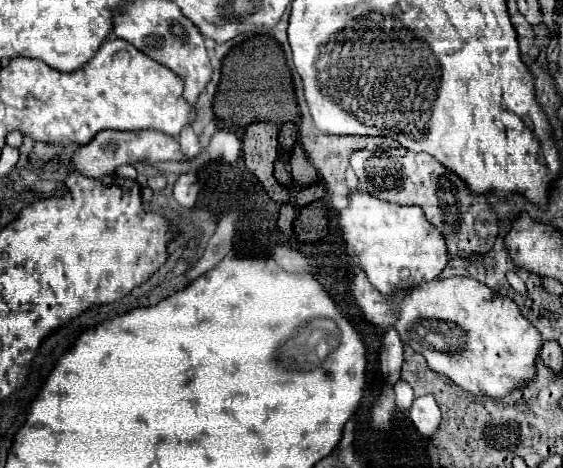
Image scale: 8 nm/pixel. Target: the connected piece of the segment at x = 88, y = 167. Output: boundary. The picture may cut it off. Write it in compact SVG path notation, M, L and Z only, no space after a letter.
M103 130L99 132L87 146L83 146L73 156L73 166L89 178L101 178L113 174L117 166L135 164L135 162L185 162L187 156L181 152L179 142L173 136L167 136L159 130L139 130L139 132L117 132L117 130Z

